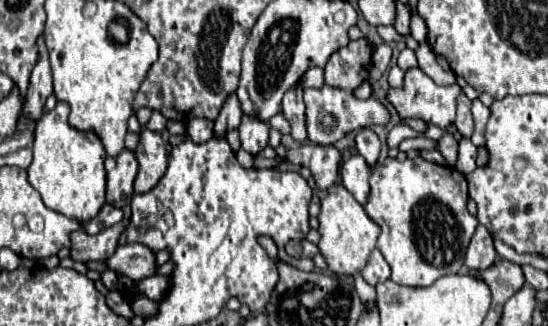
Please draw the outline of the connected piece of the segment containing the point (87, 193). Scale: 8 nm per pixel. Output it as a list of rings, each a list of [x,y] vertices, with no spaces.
[[[58,102],[34,128],[34,162],[28,166],[28,182],[40,192],[44,204],[64,216],[88,222],[106,204],[106,150],[94,132],[82,132],[68,124],[70,106]]]

